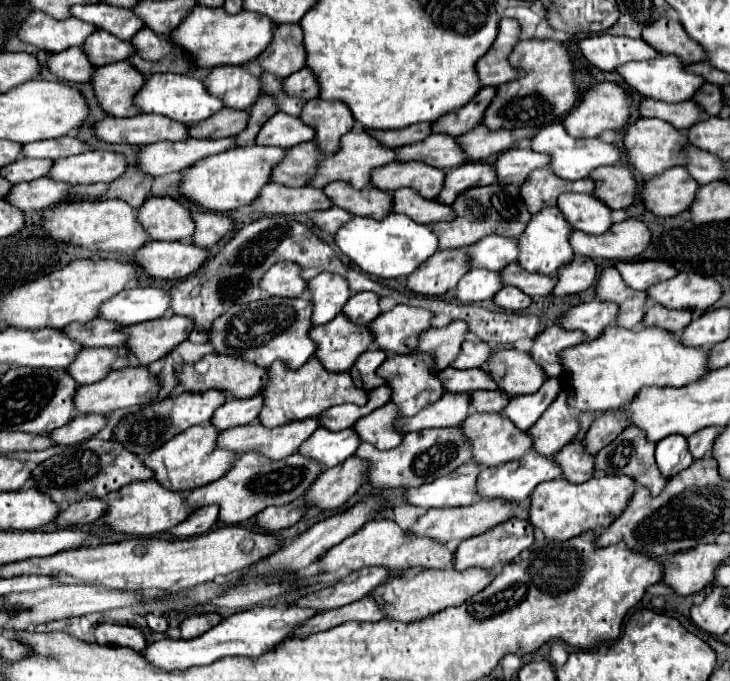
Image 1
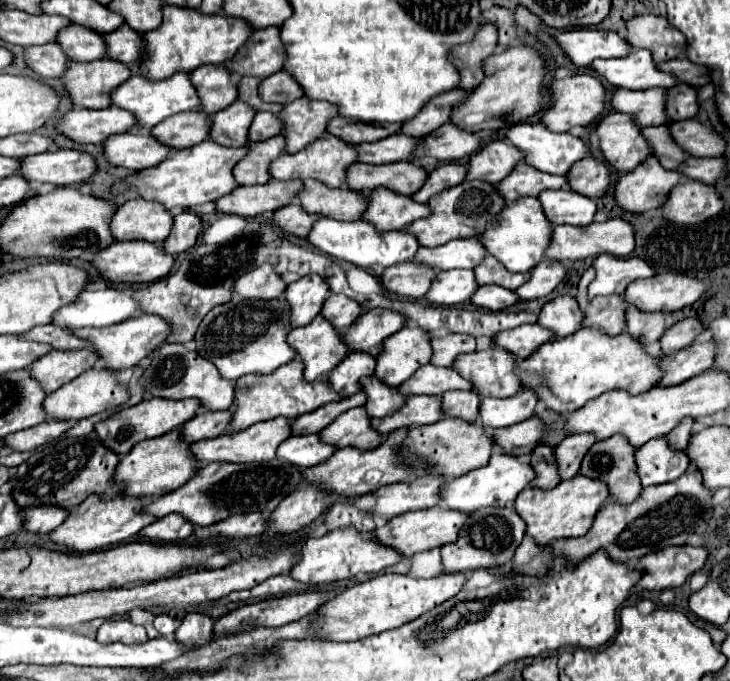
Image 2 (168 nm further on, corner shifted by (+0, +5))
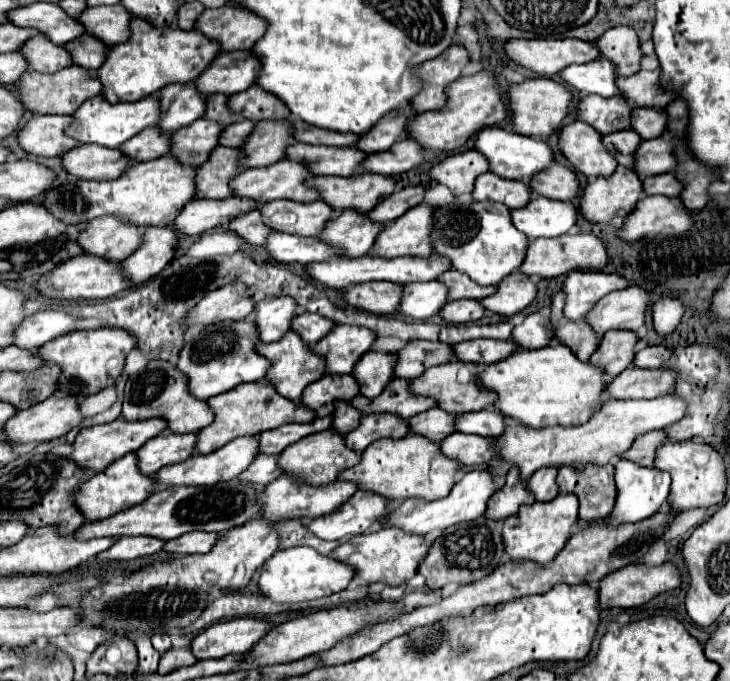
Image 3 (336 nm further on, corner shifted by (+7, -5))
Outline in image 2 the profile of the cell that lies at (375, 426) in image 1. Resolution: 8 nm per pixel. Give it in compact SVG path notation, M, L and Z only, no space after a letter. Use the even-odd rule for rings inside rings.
M352 408L340 414L328 428L320 432L320 438L338 448L356 446L362 450L372 450L382 444L382 436L372 428L368 412L364 408Z

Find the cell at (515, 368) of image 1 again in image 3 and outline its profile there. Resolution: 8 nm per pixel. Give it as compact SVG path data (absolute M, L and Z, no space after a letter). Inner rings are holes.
M453 360L453 362L445 362L441 366L433 366L433 368L425 370L425 374L421 374L421 378L415 378L413 382L409 382L409 386L413 386L413 394L437 398L437 406L441 410L447 410L449 414L465 414L465 412L483 410L483 408L491 406L493 398L495 398L493 392L479 390L477 380L475 380L477 372L479 372L477 364Z

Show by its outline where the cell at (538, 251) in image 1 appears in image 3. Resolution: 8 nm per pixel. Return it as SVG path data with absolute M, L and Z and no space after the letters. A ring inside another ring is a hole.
M453 202L433 214L431 246L435 254L449 258L451 268L467 274L481 286L495 286L503 276L517 272L527 250L527 236L511 222L511 210L497 202Z

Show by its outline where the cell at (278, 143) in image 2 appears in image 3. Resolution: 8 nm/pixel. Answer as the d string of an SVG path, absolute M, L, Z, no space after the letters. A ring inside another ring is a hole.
M215 146L213 154L209 156L209 162L203 162L197 168L197 198L229 198L231 196L229 180L241 172L237 164L239 158L241 158L241 152L237 148Z

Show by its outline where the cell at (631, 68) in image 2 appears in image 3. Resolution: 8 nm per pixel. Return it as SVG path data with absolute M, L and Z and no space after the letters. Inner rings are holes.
M599 58L589 64L567 66L565 70L561 70L559 78L579 92L599 94L603 98L619 94L615 86L615 66L607 58Z

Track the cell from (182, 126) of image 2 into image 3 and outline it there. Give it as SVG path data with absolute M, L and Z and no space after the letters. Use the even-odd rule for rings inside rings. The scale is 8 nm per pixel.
M149 126L141 130L141 134L135 134L133 138L129 138L129 142L125 142L121 152L129 156L133 162L161 158L169 154L169 134L163 134L155 126Z

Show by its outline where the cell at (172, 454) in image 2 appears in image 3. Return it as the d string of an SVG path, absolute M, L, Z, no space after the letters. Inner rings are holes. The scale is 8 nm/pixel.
M125 454L125 458L119 458L117 462L109 464L103 472L97 472L89 476L81 486L77 488L77 494L73 496L77 502L77 508L81 514L85 514L87 522L109 518L121 510L127 510L139 502L143 502L155 488L155 480L151 476L145 476L137 468L135 454Z

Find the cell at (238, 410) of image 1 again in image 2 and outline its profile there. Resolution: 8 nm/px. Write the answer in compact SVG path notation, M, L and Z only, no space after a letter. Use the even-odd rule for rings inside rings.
M236 406L222 410L222 412L212 412L212 410L204 410L200 414L196 414L192 420L188 420L182 428L184 440L186 442L198 442L204 438L216 438L220 434L224 434L230 424L232 424L232 412Z

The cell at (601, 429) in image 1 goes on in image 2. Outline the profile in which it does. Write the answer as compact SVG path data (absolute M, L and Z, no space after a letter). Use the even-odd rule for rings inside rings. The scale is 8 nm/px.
M566 436L562 440L560 446L556 446L556 462L558 462L558 470L562 480L568 480L572 476L578 474L582 458L586 456L588 448L594 444L596 440L592 440L592 436Z

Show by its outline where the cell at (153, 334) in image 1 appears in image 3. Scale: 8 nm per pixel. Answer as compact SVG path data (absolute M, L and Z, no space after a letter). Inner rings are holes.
M95 328L95 330L75 330L73 334L63 334L53 342L37 348L37 354L45 358L45 364L55 364L61 368L61 378L57 380L57 390L85 398L113 386L119 378L125 356L137 346L137 340L119 328Z

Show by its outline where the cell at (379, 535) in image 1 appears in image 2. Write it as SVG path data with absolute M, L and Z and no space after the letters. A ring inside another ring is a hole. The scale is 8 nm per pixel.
M340 528L340 530L332 530L320 538L310 536L300 552L300 562L292 568L290 576L298 582L304 584L330 584L336 580L348 580L354 578L358 572L366 572L366 574L378 574L388 566L394 566L402 560L402 556L380 544L374 538L364 536L362 532L356 532L356 528Z

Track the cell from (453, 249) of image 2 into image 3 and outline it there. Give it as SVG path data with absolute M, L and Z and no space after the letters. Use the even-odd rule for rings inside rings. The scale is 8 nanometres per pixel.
M433 254L431 258L379 258L379 256L361 256L361 258L329 258L329 262L309 262L305 266L307 276L315 282L321 282L327 288L337 288L343 290L349 284L361 284L361 282L371 282L371 280L387 280L387 282L397 282L397 284L407 284L407 282L423 282L423 280L435 280L441 272L449 270L449 260Z

